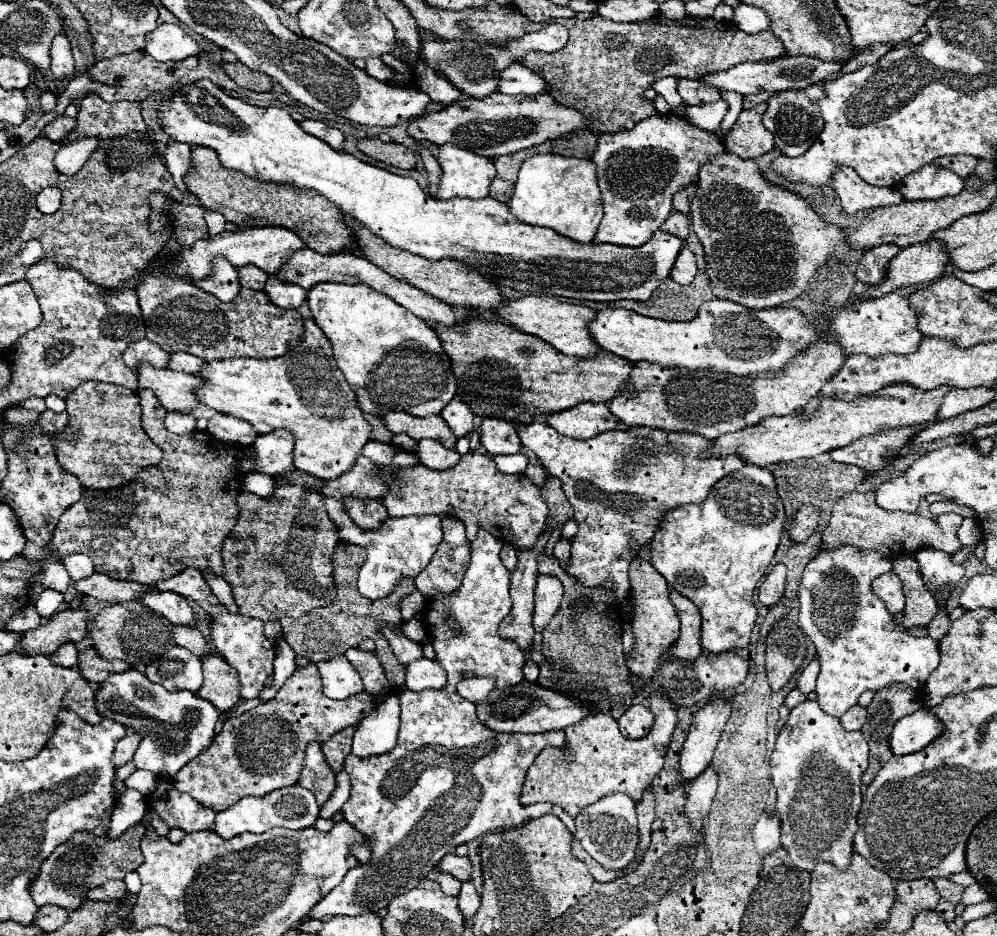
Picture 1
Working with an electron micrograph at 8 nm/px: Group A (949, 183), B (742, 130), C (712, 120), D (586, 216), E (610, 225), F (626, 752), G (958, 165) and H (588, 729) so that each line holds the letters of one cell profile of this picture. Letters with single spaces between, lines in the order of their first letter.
A
B
C
D
E
F H
G

